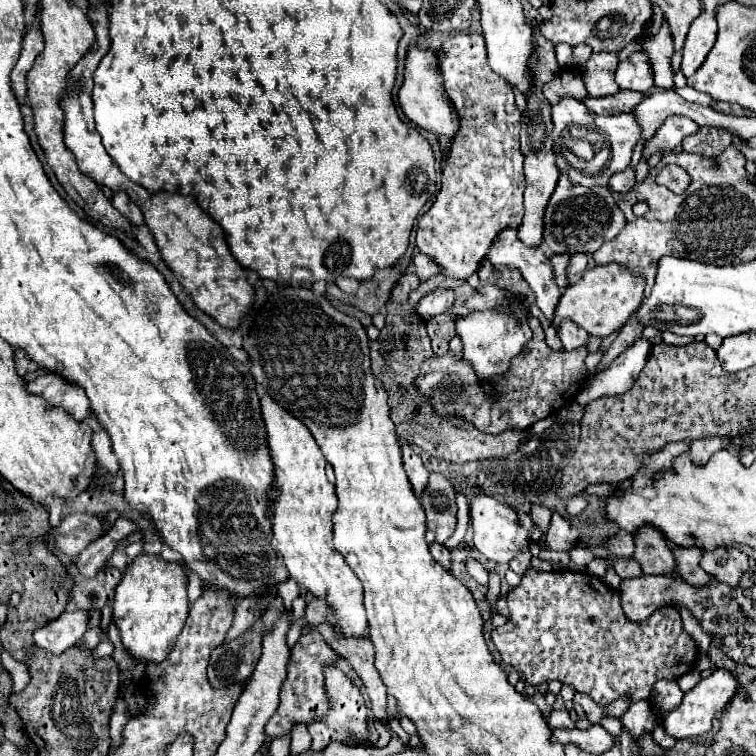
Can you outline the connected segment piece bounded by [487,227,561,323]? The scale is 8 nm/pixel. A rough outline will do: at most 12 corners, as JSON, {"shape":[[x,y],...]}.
{"shape":[[503,229],[487,259],[521,271],[535,303],[553,323],[561,289],[549,255],[517,243],[517,229]]}

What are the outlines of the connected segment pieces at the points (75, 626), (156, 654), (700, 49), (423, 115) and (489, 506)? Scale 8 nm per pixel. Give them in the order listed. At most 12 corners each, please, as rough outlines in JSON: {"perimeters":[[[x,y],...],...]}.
{"perimeters":[[[65,611],[33,633],[41,649],[63,653],[87,629],[87,611]],[[137,555],[113,597],[135,661],[161,663],[187,619],[181,563]],[[703,11],[687,33],[681,73],[693,75],[717,39],[715,11]],[[407,49],[399,89],[403,113],[453,137],[457,111],[443,89],[437,55]],[[491,495],[471,497],[473,543],[509,563],[527,547],[517,513]]]}

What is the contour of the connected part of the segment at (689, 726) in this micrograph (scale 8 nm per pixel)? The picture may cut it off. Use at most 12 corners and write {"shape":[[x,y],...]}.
{"shape":[[715,669],[667,711],[669,737],[705,735],[735,693],[735,677]]}

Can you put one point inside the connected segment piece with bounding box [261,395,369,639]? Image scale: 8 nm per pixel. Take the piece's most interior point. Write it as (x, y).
(302, 529)

